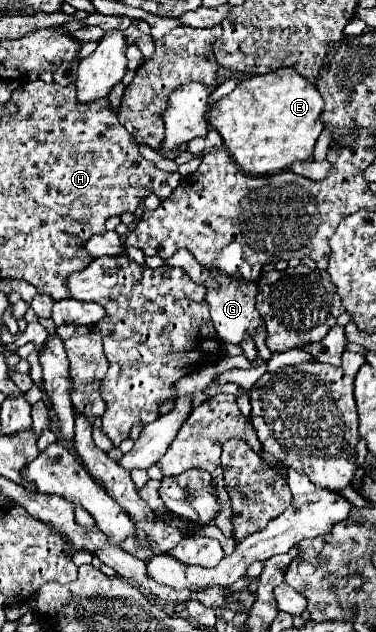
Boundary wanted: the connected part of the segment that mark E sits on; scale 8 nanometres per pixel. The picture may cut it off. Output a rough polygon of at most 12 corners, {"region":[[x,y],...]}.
{"region":[[294,69],[256,75],[208,119],[248,175],[312,159],[324,101]]}

